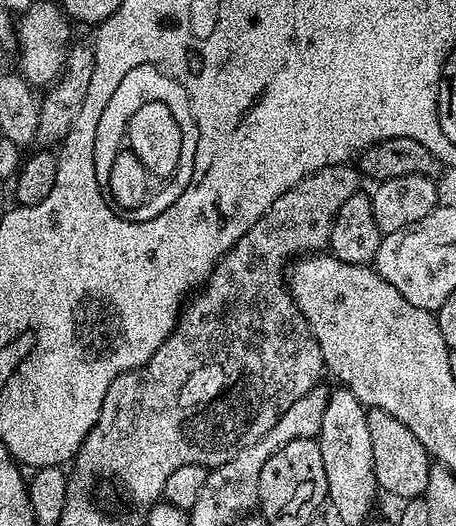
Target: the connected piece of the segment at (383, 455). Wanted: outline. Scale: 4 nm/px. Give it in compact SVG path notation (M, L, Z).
M371 408L366 413L368 418L368 434L372 438L372 462L376 466L376 482L383 493L399 496L399 501L419 499L425 493L430 481L432 457L426 451L420 438L400 422L400 418L392 418L379 408Z

